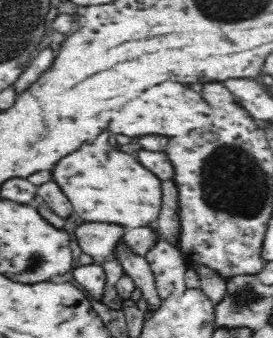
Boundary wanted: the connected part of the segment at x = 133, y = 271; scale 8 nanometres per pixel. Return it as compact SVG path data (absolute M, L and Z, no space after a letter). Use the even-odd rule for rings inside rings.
M122 242L115 248L113 254L122 264L125 276L129 276L134 281L135 288L145 299L147 303L145 315L150 317L160 307L163 299L157 292L155 278L148 261L144 256L132 253Z

